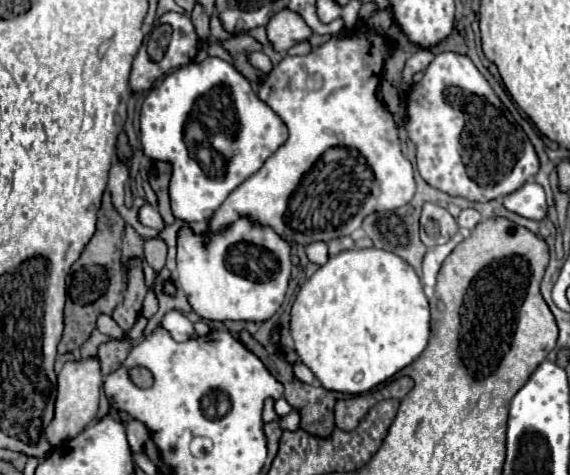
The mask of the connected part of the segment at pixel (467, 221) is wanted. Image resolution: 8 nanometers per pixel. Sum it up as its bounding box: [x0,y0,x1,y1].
[457,208,481,230]

